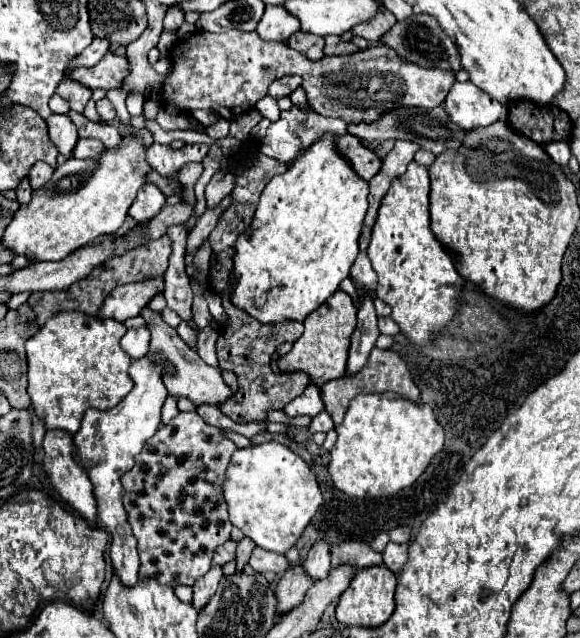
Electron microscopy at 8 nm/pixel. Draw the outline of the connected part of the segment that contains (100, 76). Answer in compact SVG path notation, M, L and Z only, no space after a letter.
M109 53L93 67L73 69L67 75L67 79L77 81L89 89L113 89L113 87L121 87L121 79L125 79L127 73L129 73L127 59Z

